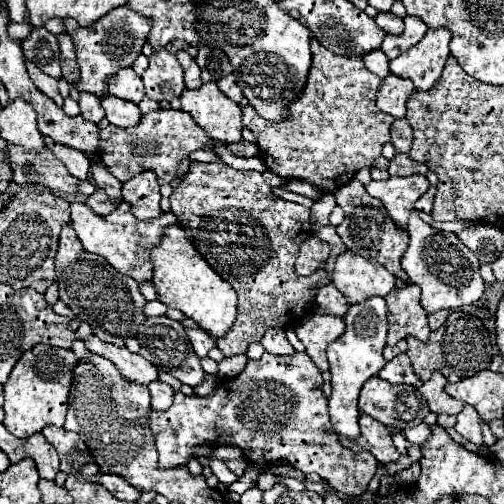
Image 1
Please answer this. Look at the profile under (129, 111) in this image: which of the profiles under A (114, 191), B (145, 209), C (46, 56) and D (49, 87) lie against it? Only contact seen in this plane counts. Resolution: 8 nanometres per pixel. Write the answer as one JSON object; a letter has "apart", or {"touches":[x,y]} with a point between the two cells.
{"A":"apart","B":"apart","C":"apart","D":"apart"}

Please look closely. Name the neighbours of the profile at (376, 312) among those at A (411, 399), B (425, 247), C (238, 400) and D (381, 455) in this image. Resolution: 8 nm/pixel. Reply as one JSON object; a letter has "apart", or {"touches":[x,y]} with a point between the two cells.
{"A":{"touches":[360,391]},"B":"apart","C":{"touches":[330,421]},"D":{"touches":[359,431]}}

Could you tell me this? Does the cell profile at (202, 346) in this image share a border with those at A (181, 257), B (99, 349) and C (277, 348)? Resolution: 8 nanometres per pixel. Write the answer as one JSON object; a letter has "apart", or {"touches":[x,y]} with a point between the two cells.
{"A":{"touches":[201,328]},"B":"apart","C":"apart"}

